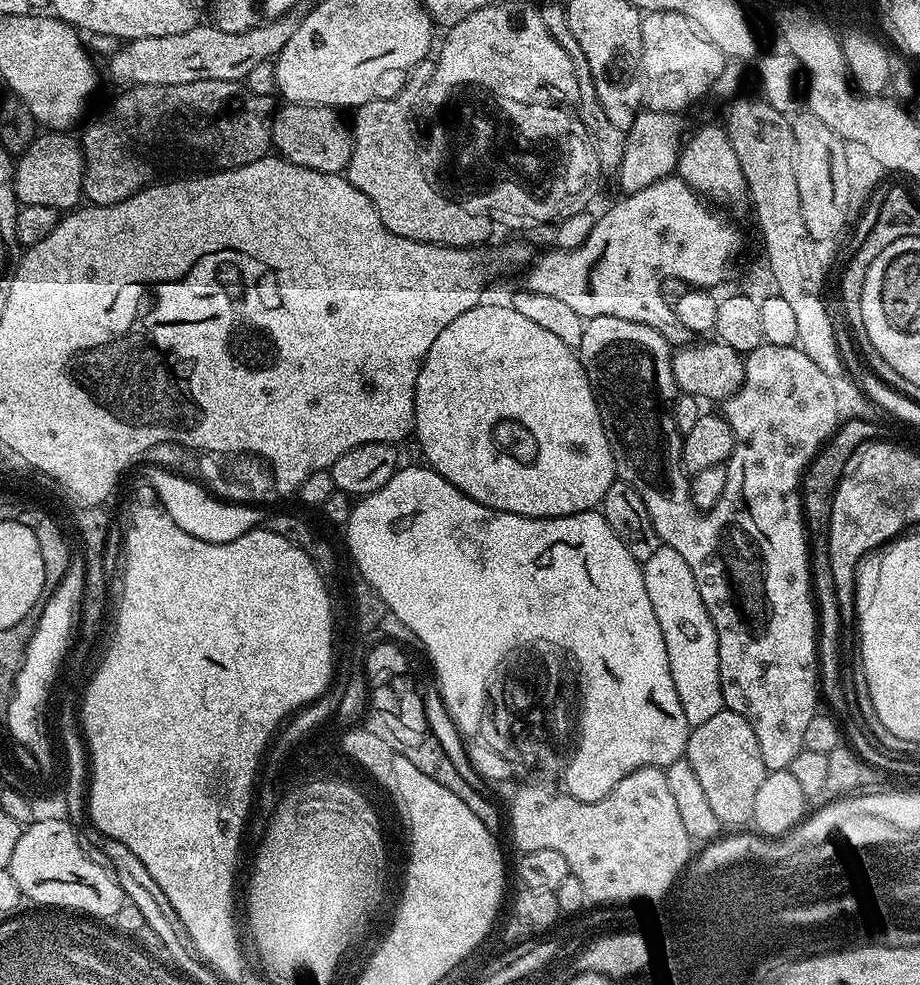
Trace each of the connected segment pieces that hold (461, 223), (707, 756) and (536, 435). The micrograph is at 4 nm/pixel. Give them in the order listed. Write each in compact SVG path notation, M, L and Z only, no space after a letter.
M365 99L359 108L355 109L356 121L351 121L352 157L346 169L348 181L378 210L378 218L394 234L402 238L417 240L423 244L441 244L447 248L476 248L489 243L492 236L493 217L480 216L476 211L466 210L452 200L442 195L426 178L424 167L420 165L418 151L418 132L414 127L414 108L404 100L372 100Z
M727 710L692 728L688 734L686 759L698 774L698 783L721 825L748 824L754 814L754 798L766 775L758 738L744 716Z
M507 303L476 304L466 314L461 314L434 338L434 346L426 354L426 358L420 367L418 382L416 383L416 426L415 439L419 440L424 451L423 459L446 482L450 482L462 494L474 498L487 508L493 508L499 512L518 514L526 518L562 518L579 512L591 512L597 506L603 505L606 490L618 477L614 454L610 450L610 442L606 438L606 430L602 426L600 411L596 405L596 399L592 393L590 382L586 378L586 370L580 365L579 355L566 346L566 342L558 339L558 334L550 334L550 330L542 330L534 322L528 321L523 314L518 314Z

